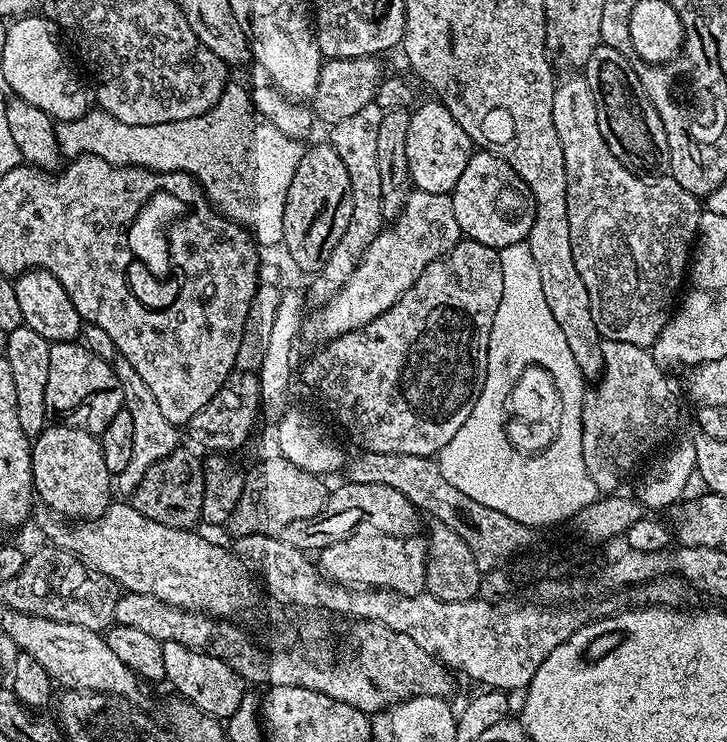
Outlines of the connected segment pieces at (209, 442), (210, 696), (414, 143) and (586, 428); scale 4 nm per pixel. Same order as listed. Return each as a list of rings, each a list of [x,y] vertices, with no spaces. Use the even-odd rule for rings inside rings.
[[[233,371],[232,375],[194,414],[194,418],[186,426],[186,432],[192,435],[192,440],[196,444],[201,444],[212,454],[232,454],[235,448],[240,448],[252,436],[252,427],[256,424],[256,416],[261,415],[260,410],[260,377],[254,372]]]
[[[163,642],[162,662],[166,662],[164,680],[177,688],[179,695],[189,704],[215,716],[217,720],[227,721],[229,716],[242,706],[242,698],[246,695],[246,681],[235,672],[222,658],[214,658],[205,652],[190,650],[190,646],[182,646],[178,642]]]
[[[435,98],[417,103],[410,116],[410,126],[406,137],[406,155],[411,183],[419,191],[430,194],[449,195],[455,190],[462,170],[469,162],[474,145],[466,130],[454,122],[454,114],[446,110],[446,106]]]
[[[604,340],[602,346],[604,373],[595,381],[596,389],[585,391],[582,406],[582,452],[588,473],[594,478],[597,493],[612,494],[624,484],[624,479],[646,457],[651,457],[675,430],[680,418],[678,398],[668,382],[667,373],[649,349],[630,342]]]

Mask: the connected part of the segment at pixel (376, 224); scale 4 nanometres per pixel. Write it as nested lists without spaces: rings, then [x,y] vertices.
[[[373,102],[362,106],[362,110],[358,110],[358,114],[353,114],[351,118],[331,125],[330,143],[334,150],[338,150],[342,162],[346,162],[346,174],[350,174],[352,213],[350,226],[346,226],[346,234],[342,234],[342,242],[334,246],[334,254],[330,254],[326,266],[318,273],[318,279],[324,284],[333,284],[332,286],[345,284],[350,274],[354,274],[360,259],[364,257],[364,251],[372,245],[374,238],[380,235],[385,227],[384,211],[380,205],[382,174],[378,170],[378,161],[375,158],[375,139],[384,113],[384,109]]]

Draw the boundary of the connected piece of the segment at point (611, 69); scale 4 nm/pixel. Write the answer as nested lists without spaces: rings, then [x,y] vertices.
[[[601,42],[594,50],[594,54],[590,54],[590,58],[584,63],[582,75],[588,81],[590,90],[596,99],[598,126],[602,130],[602,138],[606,138],[606,146],[610,146],[610,154],[614,154],[614,158],[618,158],[618,162],[622,162],[622,166],[626,166],[631,172],[659,173],[663,169],[660,167],[668,164],[666,130],[662,126],[662,118],[658,118],[658,110],[654,110],[646,90],[642,90],[642,82],[638,78],[636,67],[621,52]]]

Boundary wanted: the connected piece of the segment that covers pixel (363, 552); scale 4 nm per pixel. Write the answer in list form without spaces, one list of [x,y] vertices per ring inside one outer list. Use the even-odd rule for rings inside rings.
[[[361,530],[321,548],[318,567],[329,581],[338,584],[388,588],[398,596],[419,596],[425,591],[428,545],[427,539],[420,534],[388,536],[385,532]]]

